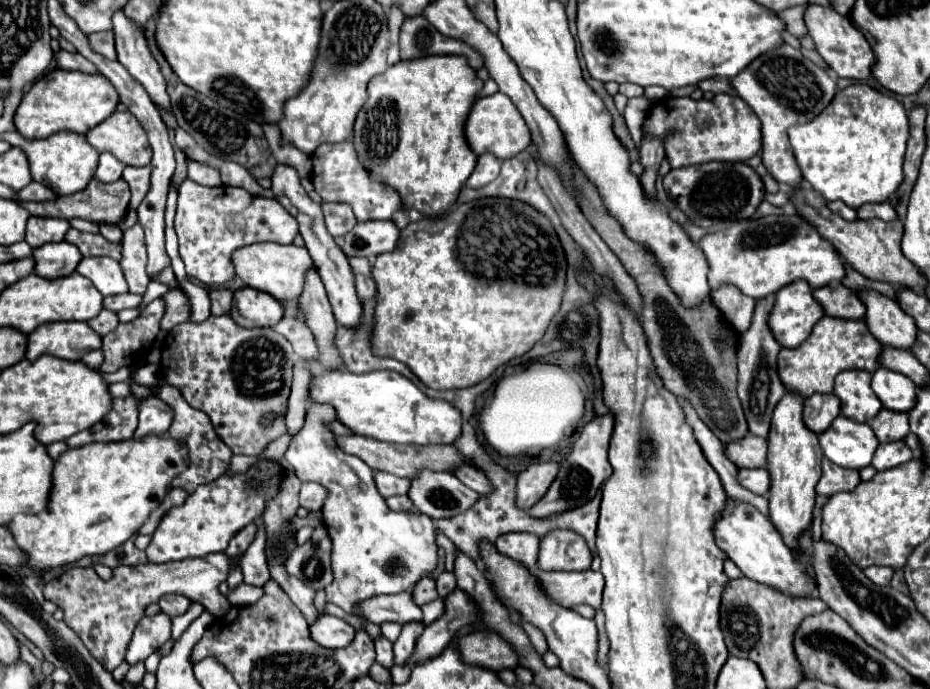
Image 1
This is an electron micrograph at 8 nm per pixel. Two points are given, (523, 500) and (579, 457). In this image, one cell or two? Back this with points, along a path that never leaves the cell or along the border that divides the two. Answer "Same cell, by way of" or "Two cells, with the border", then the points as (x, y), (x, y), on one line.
Two cells, with the border (527, 510), (547, 493), (552, 480), (555, 480), (557, 473), (559, 473), (560, 465), (558, 461)

